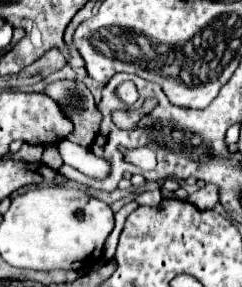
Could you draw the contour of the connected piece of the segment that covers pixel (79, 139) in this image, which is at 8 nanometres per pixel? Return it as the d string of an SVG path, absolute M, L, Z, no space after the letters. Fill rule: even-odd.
M58 80L52 82L44 92L58 100L62 110L68 112L70 120L74 120L74 132L68 136L68 140L80 146L90 146L102 120L90 90L78 80Z

